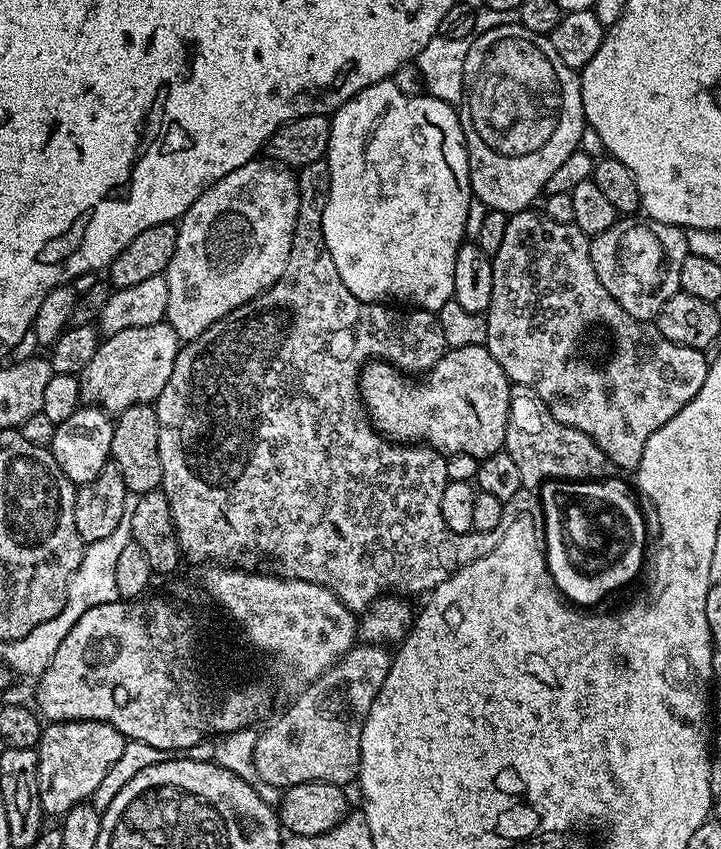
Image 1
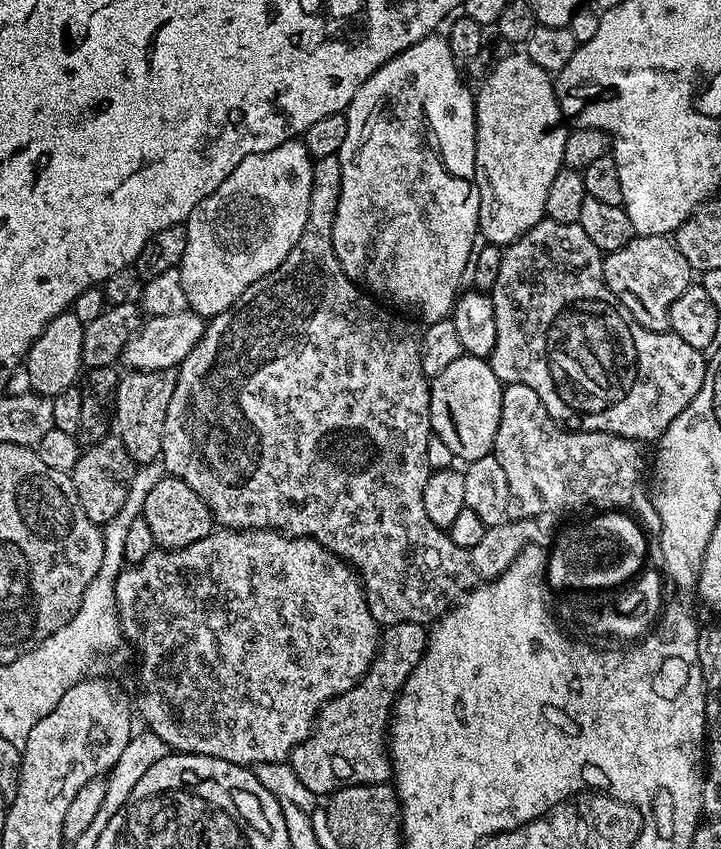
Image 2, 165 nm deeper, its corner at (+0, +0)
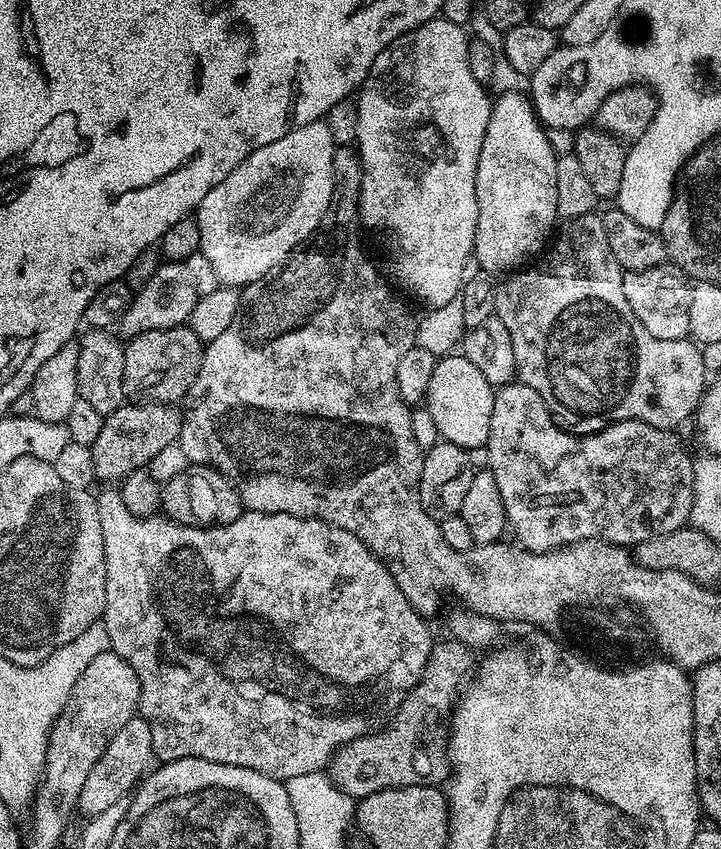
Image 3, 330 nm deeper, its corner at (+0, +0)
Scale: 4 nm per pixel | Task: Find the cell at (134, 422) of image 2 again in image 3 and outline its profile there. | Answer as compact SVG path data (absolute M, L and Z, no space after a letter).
M191 326L167 328L166 330L146 330L142 334L131 337L123 345L125 356L124 394L132 402L155 402L176 406L187 397L190 386L200 369L204 357L205 341L194 334Z

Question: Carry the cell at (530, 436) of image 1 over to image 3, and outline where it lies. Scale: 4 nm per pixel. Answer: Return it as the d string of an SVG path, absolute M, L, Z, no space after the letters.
M519 382L504 384L495 389L494 410L490 410L490 434L486 445L488 452L487 467L494 474L494 482L498 482L498 494L502 494L502 506L508 515L511 531L516 531L519 547L529 552L555 552L563 550L569 544L579 544L582 540L602 540L621 546L635 546L653 540L656 536L670 534L674 530L685 527L692 515L692 495L694 494L694 456L676 437L671 428L655 428L641 420L619 420L595 434L577 434L565 430L552 415L552 411L542 402L538 390L530 390L530 386Z

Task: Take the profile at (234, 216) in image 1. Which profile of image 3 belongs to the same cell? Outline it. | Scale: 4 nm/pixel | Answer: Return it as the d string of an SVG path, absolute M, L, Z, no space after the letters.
M315 120L290 130L290 134L278 138L278 142L270 142L251 152L239 166L230 170L230 174L226 174L226 178L222 178L222 182L218 182L218 186L208 191L206 198L202 198L194 213L201 234L199 252L211 263L221 285L240 290L246 284L275 273L289 254L324 223L334 190L332 163L337 147L330 126L324 120Z

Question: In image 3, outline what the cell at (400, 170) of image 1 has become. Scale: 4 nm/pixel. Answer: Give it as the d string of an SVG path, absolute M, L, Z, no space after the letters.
M437 18L435 20L427 20L421 28L416 28L412 32L408 32L405 36L399 36L394 43L389 44L387 48L383 48L378 54L378 58L374 58L374 62L370 66L368 71L368 77L365 78L364 83L360 85L358 89L358 95L355 97L356 109L358 110L358 134L354 141L354 147L360 157L360 165L362 166L362 186L360 187L360 219L359 223L363 225L365 229L368 228L372 232L377 232L378 235L384 239L384 244L388 247L388 256L392 259L392 268L396 271L395 283L405 288L410 295L416 300L421 300L425 305L425 309L431 310L433 308L441 308L446 306L446 302L451 302L453 298L461 294L461 288L464 286L466 281L466 273L469 271L468 260L473 259L474 249L476 247L476 227L478 226L478 198L476 197L476 167L478 166L478 154L482 150L482 138L486 134L486 126L490 122L490 114L492 113L493 101L488 100L485 85L479 84L474 78L474 74L470 74L470 66L466 62L466 50L468 49L468 42L470 39L469 33L464 33L465 29L459 24L450 22L443 18Z

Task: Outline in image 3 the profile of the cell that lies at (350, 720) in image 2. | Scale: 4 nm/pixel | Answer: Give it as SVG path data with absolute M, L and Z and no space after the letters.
M437 639L432 645L432 657L428 660L424 676L405 697L390 726L371 736L363 736L344 744L336 751L330 765L330 775L336 786L348 796L363 798L387 788L419 784L443 785L450 776L450 728L446 721L462 685L473 671L472 656L473 649L467 648L461 640Z

